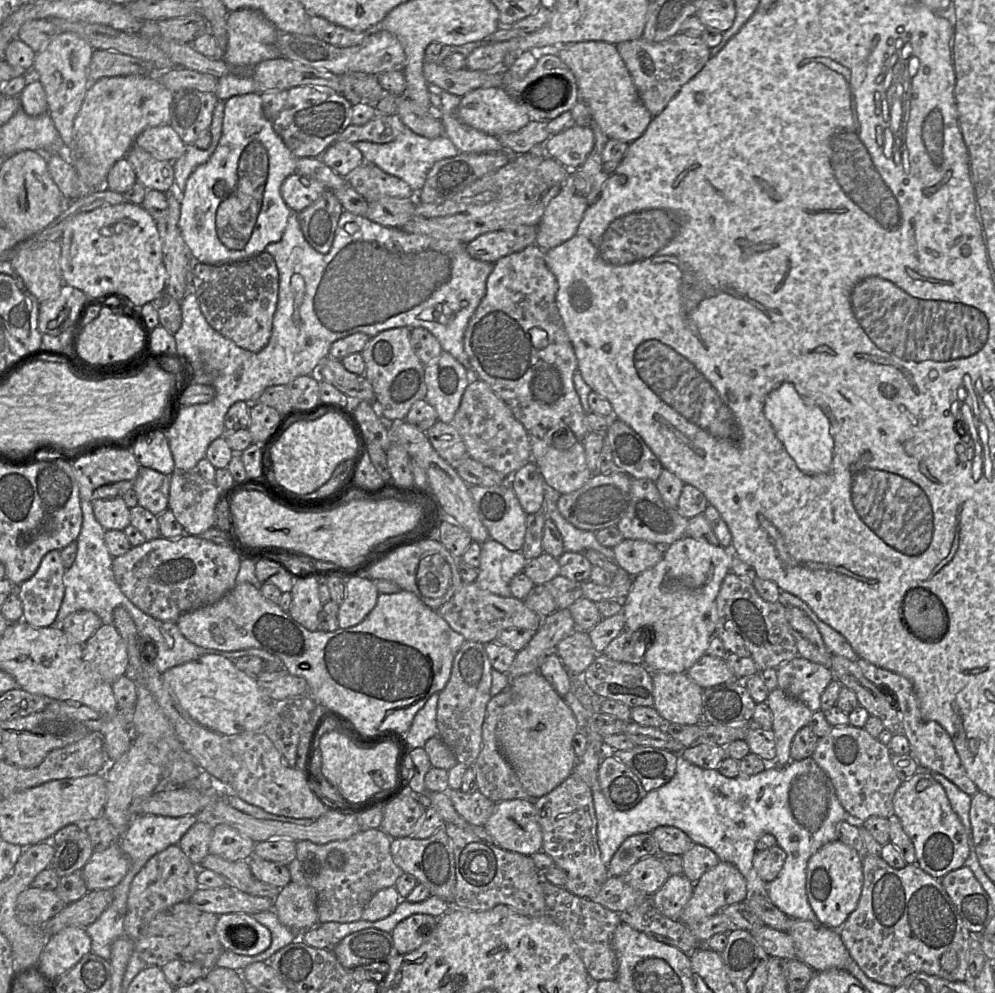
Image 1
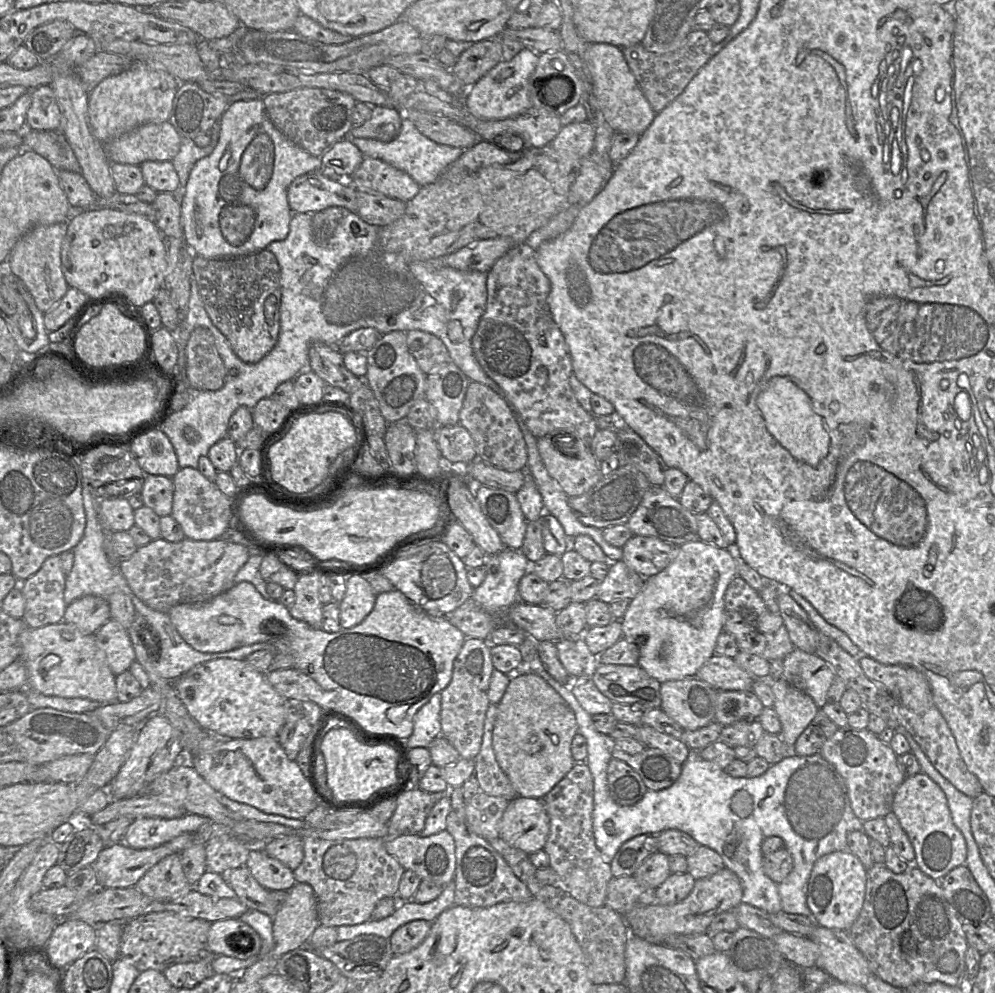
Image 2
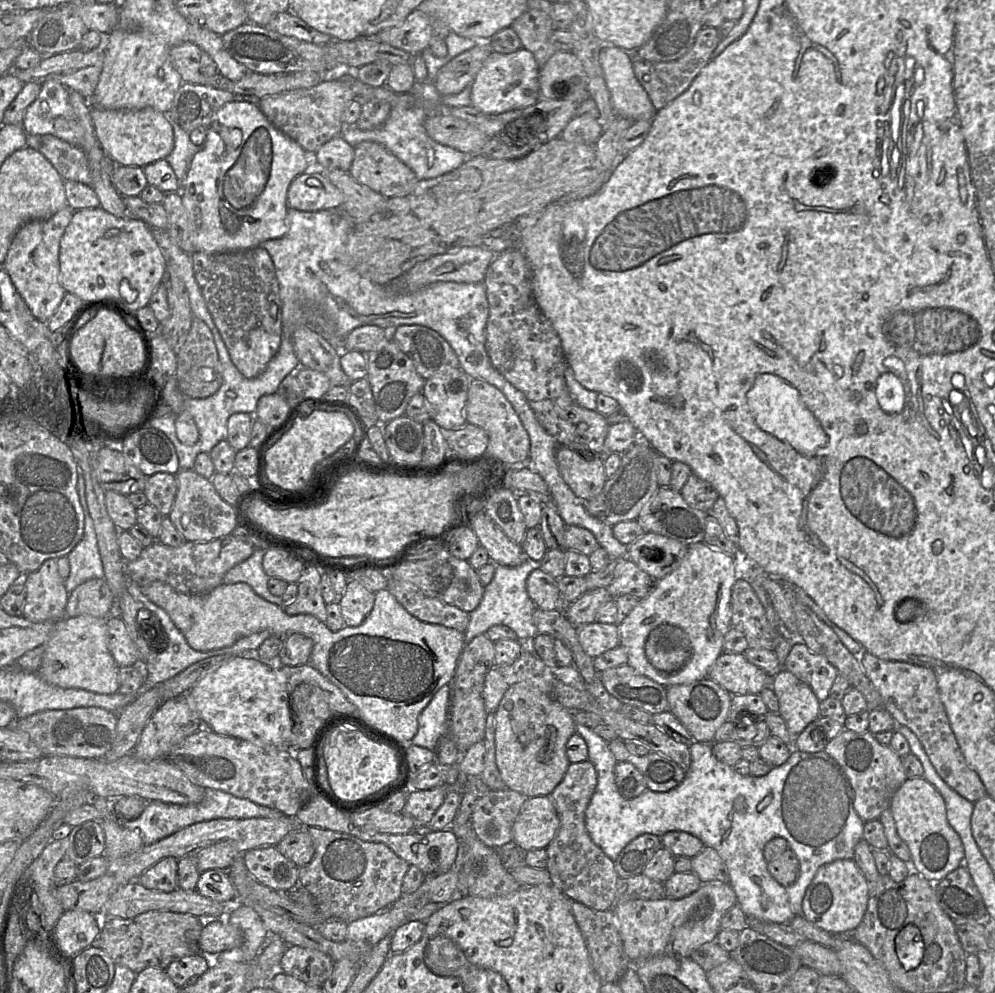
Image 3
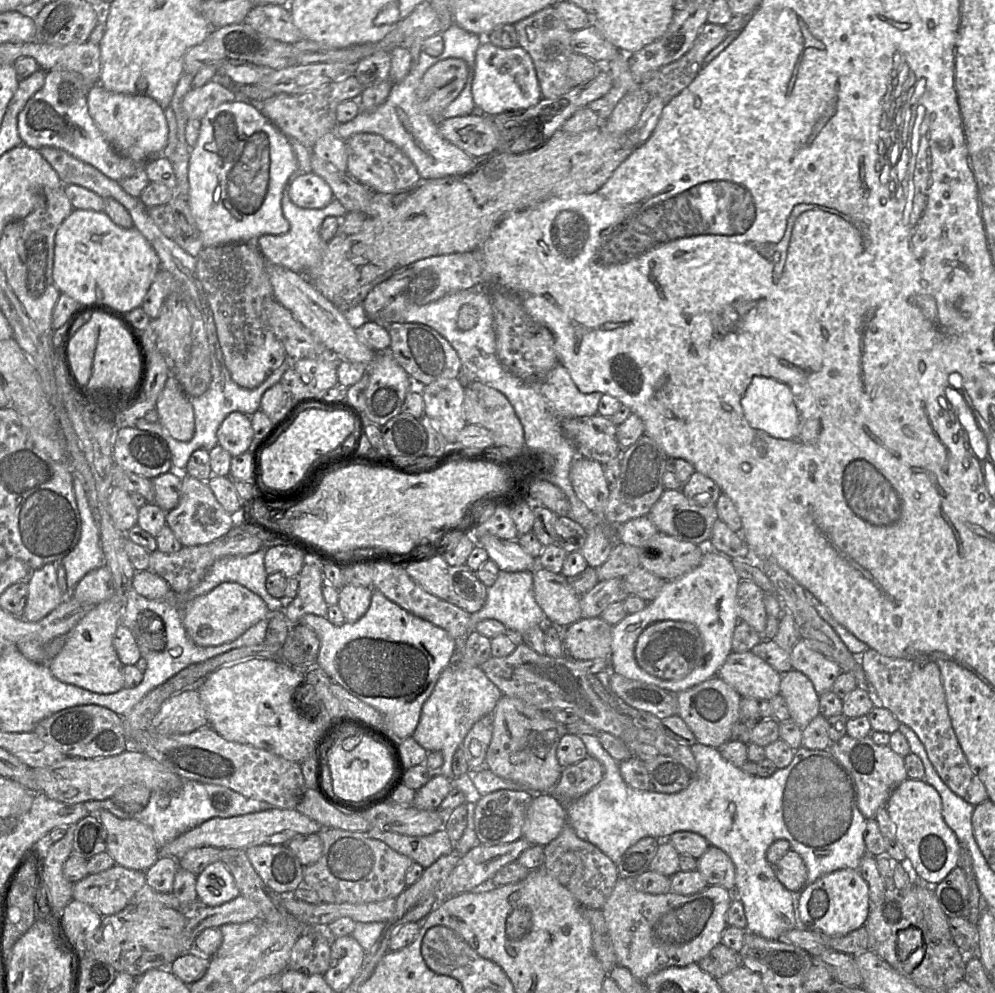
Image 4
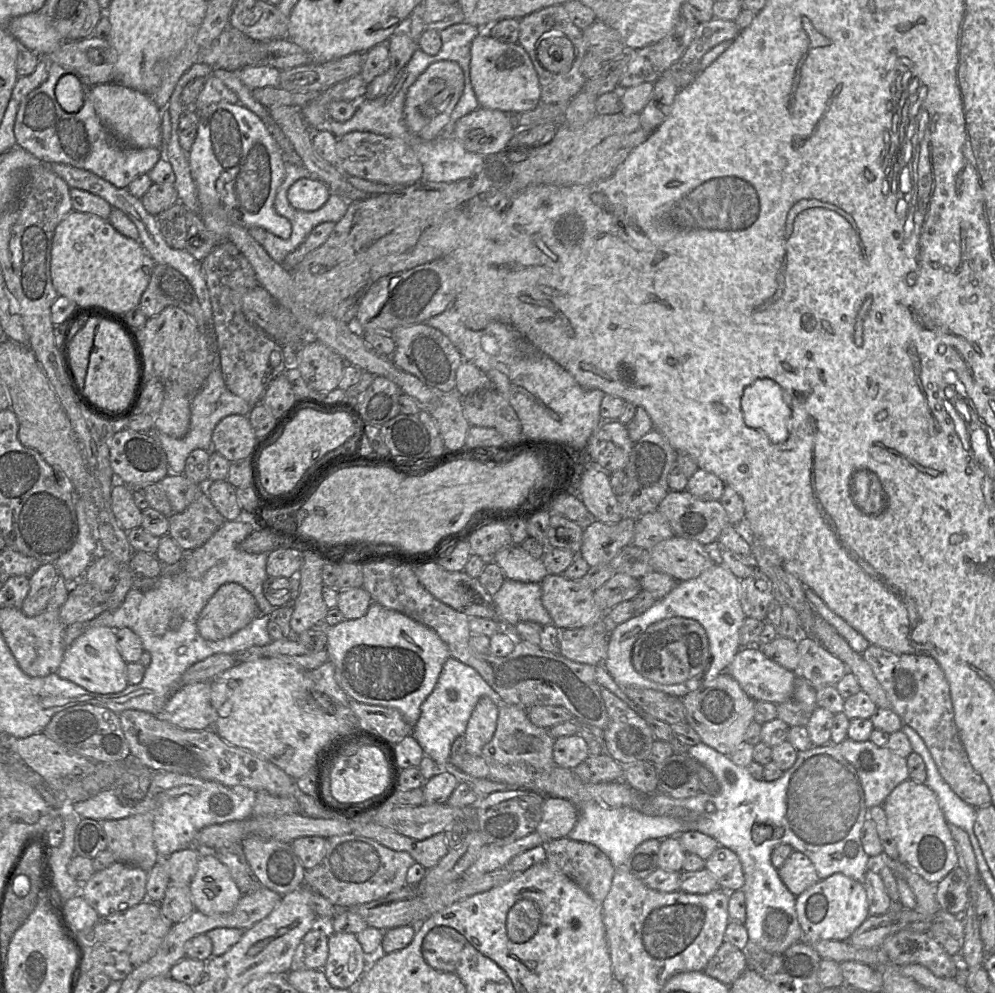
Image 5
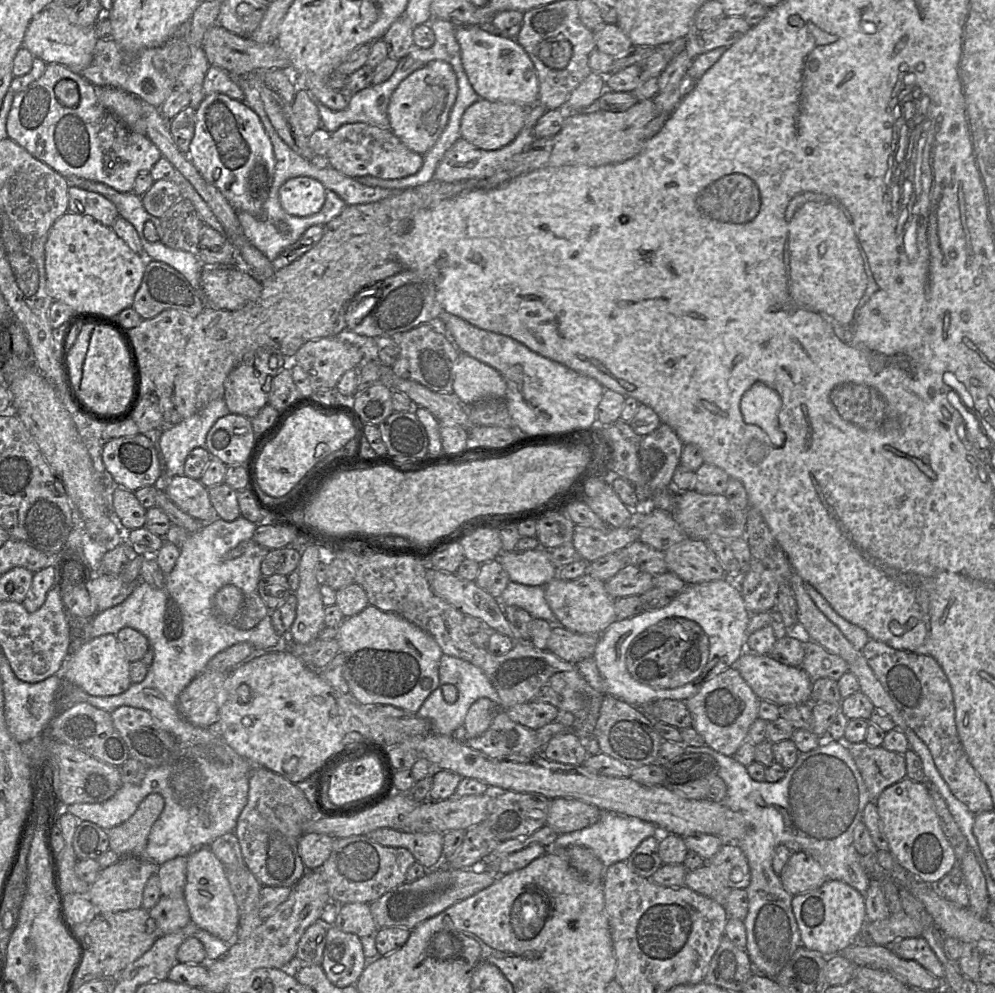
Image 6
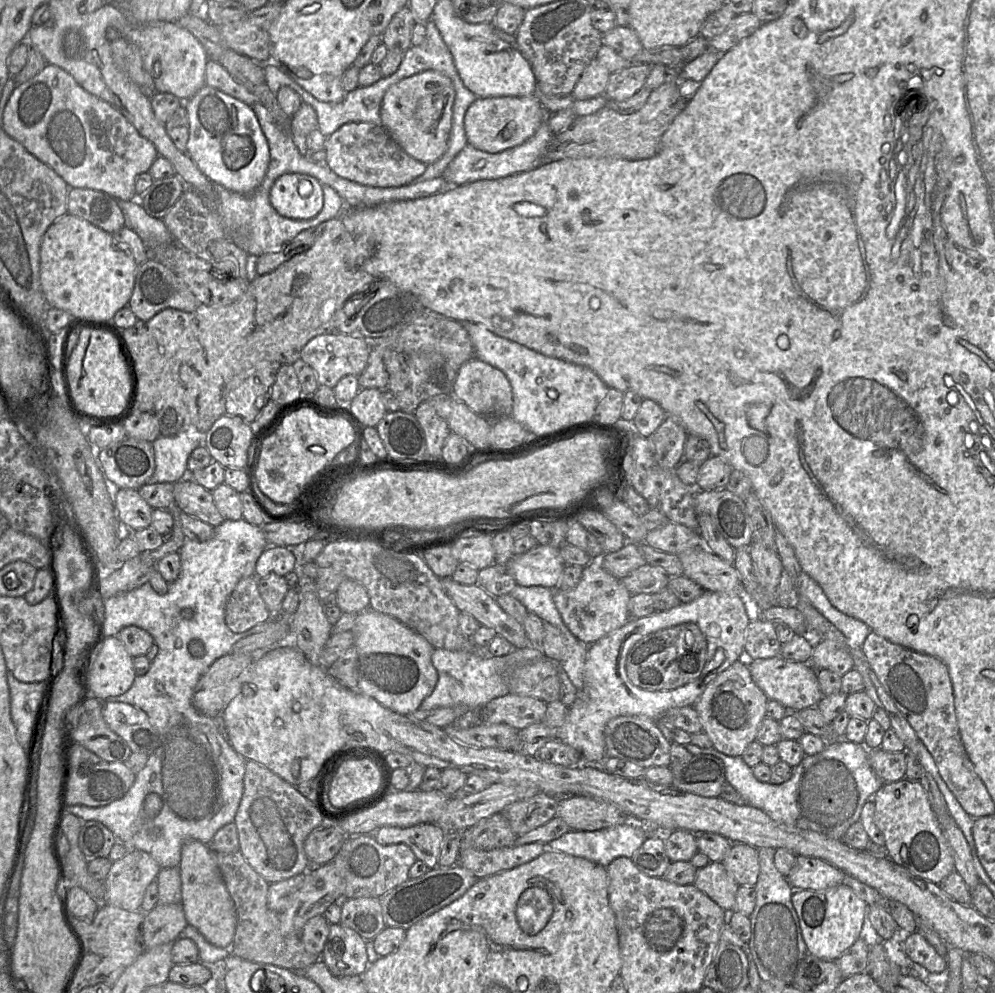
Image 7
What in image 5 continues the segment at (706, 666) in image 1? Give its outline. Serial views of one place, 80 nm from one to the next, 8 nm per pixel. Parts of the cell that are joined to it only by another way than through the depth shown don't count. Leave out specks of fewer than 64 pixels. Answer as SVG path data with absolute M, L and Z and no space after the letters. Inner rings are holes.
M758 646L741 648L725 672L732 676L754 701L761 700L777 705L792 700L797 673L768 658Z

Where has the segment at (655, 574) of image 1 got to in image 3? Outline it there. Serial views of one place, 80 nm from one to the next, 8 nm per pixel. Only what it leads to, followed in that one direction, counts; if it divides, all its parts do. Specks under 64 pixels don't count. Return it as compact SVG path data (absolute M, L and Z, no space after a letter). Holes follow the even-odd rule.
M705 542L688 546L680 565L671 573L656 580L650 593L618 622L619 643L628 652L627 665L665 687L690 684L708 677L708 672L723 653L724 636L731 627L731 592L740 575L740 555L731 556L709 547ZM662 625L682 628L688 635L692 654L679 670L666 673L656 669L647 659L645 643L650 632Z

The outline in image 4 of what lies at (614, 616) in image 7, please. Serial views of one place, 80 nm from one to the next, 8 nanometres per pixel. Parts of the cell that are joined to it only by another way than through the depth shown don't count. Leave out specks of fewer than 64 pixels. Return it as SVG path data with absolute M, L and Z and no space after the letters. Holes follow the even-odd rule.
M537 567L533 572L534 596L543 610L547 623L564 629L582 618L581 596L576 593L568 582L567 577L561 573L555 574L543 567Z

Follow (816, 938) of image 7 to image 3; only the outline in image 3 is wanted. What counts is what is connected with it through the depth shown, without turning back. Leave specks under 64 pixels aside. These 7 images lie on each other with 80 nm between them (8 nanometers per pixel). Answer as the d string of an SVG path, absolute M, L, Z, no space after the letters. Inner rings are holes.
M854 859L822 865L806 890L801 915L833 934L851 934L863 919L869 900L869 883Z

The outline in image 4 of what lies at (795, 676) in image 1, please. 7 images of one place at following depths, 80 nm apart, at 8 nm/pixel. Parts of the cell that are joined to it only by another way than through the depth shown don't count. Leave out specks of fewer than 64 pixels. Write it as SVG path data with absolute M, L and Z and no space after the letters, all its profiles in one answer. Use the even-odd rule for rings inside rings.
M801 639L793 647L790 659L792 668L810 679L818 695L831 690L843 671L836 662L811 649Z

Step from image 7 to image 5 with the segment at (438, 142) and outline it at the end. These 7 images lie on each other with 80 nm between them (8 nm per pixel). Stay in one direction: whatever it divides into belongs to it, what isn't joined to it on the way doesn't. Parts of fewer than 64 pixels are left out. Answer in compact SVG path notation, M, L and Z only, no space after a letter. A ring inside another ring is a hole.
M439 61L432 63L407 92L404 119L409 131L425 141L432 141L441 136L463 88L464 73L456 62Z

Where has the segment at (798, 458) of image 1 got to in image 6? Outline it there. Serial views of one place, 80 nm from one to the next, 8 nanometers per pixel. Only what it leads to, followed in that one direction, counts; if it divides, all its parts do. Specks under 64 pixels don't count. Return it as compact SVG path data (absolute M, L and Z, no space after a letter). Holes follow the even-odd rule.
M756 382L749 388L740 401L744 422L761 428L776 447L782 447L785 442L778 423L781 407L779 394L762 382Z

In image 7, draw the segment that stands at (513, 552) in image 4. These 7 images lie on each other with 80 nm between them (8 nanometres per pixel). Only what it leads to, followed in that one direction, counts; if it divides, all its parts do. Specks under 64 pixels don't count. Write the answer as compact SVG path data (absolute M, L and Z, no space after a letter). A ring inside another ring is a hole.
M538 544L529 551L514 555L507 563L516 583L521 586L558 588L566 566L560 547Z

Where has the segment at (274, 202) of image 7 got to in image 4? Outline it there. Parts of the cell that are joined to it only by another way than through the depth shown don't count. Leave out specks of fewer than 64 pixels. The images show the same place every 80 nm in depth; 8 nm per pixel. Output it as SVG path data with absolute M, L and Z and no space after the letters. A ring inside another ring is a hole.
M296 173L289 182L288 195L294 205L304 209L324 208L334 199L330 186L314 173Z

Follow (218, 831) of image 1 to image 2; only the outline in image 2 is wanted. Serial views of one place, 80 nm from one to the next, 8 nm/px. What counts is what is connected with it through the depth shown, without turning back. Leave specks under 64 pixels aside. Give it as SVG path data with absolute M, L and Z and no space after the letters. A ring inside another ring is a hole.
M219 835L205 844L205 850L207 871L222 874L228 869L245 866L250 854L251 846L240 838L229 835Z

